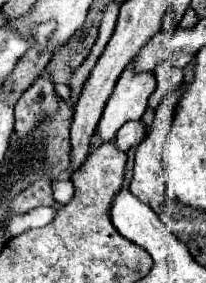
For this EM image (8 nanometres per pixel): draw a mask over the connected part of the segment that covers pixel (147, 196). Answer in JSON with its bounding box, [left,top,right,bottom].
[130,88,182,214]

